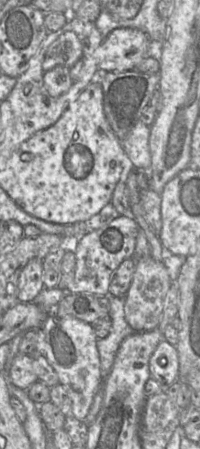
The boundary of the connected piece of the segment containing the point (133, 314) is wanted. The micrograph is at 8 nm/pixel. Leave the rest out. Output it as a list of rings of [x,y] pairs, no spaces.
[[[151,256],[135,261],[131,285],[125,295],[124,315],[136,332],[158,328],[171,279],[161,261]]]

